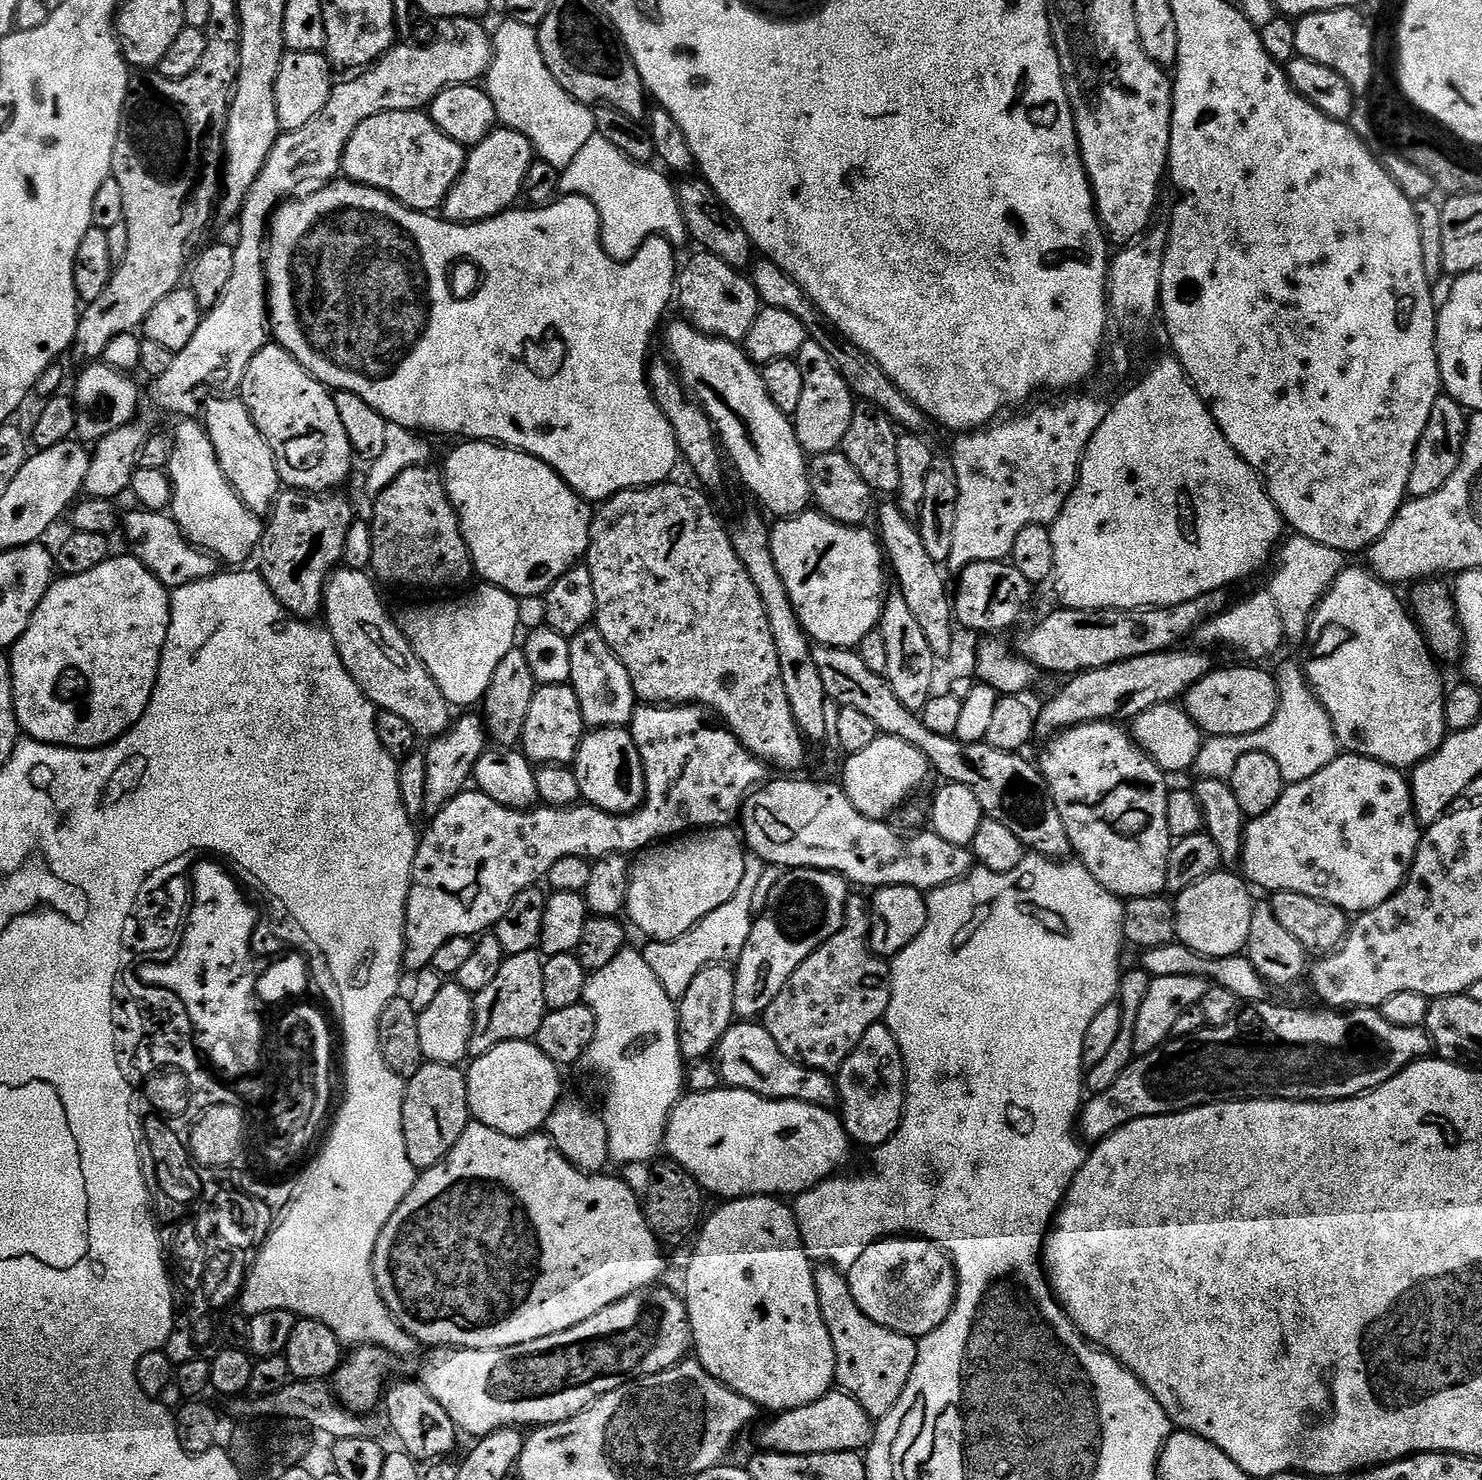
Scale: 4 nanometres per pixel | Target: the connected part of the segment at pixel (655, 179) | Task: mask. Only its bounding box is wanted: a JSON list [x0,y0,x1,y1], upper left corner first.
[560,134,685,260]

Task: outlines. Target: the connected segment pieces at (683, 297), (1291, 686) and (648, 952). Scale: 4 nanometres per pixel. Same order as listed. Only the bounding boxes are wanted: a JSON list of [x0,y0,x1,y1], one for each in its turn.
[[678,250,762,342],[1194,667,1338,785],[642,883,753,1002]]

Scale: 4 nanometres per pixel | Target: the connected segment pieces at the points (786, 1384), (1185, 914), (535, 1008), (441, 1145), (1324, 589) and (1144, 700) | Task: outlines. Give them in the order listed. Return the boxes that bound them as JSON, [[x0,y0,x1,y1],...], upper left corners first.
[[682,1196,836,1414],[1175,870,1254,956],[468,951,546,1057],[402,1062,470,1170],[1266,534,1346,645],[1035,651,1210,742]]

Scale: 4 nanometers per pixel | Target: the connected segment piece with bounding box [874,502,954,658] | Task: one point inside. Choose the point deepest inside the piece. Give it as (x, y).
(921, 584)

